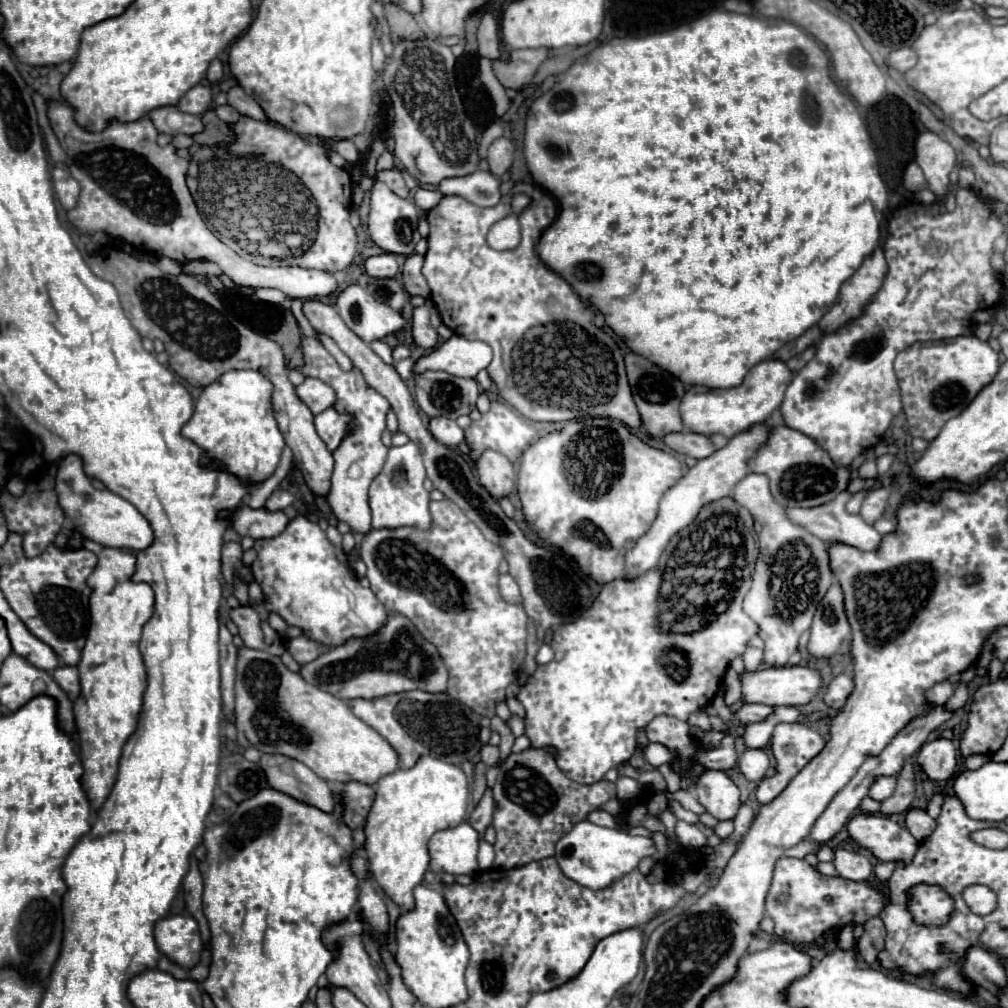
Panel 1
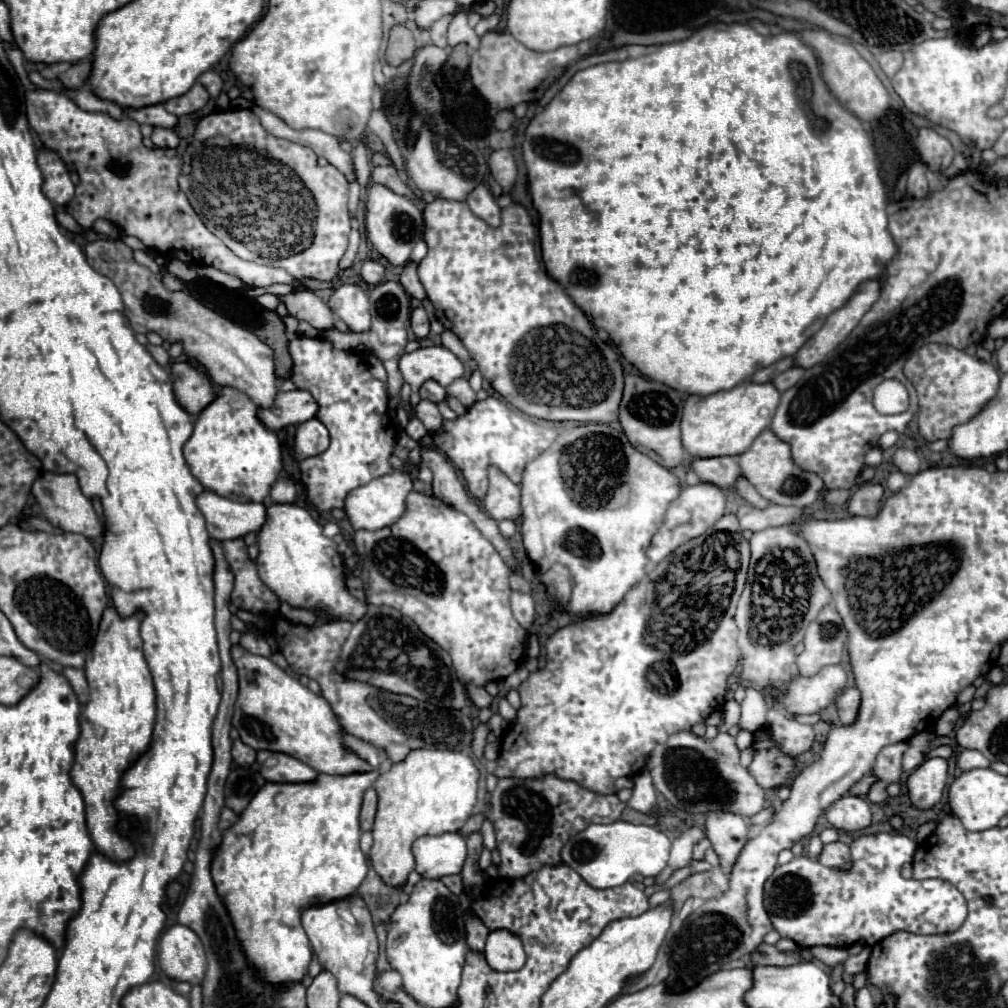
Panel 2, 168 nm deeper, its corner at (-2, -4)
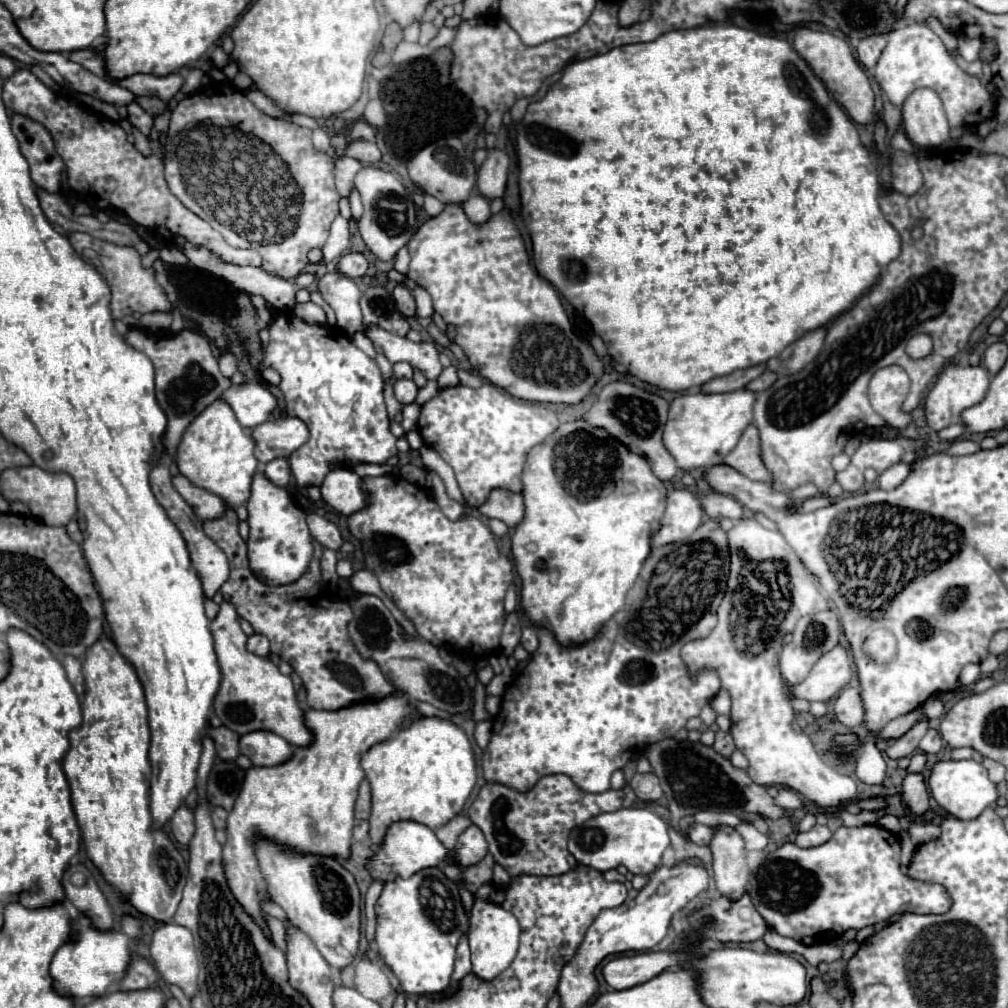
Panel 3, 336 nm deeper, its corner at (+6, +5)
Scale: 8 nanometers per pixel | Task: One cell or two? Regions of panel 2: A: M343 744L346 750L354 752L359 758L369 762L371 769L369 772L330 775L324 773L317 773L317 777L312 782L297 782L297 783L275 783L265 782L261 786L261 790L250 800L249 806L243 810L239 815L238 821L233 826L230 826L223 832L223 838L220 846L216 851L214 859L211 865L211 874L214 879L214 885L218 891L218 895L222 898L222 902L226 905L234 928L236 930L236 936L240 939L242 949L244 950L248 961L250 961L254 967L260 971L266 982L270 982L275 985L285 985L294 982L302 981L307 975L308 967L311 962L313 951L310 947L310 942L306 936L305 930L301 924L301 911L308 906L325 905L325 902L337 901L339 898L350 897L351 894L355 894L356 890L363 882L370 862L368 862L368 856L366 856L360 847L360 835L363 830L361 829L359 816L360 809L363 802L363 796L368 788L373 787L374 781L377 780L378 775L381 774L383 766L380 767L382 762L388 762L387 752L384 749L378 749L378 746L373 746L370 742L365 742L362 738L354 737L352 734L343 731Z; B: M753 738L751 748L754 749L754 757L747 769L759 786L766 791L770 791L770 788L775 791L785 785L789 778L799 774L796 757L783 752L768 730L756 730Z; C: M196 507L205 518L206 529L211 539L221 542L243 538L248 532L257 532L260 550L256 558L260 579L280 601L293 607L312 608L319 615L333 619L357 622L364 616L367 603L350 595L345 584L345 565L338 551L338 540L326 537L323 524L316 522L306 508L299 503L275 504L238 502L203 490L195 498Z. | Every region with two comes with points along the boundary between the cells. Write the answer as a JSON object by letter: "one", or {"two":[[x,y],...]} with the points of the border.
{"A":"one","B":"one","C":{"two":[[267,504],[265,508],[267,515],[265,521],[257,532]]}}

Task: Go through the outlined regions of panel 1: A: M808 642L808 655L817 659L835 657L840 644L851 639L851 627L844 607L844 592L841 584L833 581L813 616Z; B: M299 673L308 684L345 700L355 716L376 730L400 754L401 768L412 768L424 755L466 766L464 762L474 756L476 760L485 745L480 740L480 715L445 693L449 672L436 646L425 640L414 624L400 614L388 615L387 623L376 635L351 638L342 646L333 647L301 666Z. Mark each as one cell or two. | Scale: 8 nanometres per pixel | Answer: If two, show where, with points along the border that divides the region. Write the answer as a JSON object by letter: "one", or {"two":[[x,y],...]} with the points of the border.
{"A":"one","B":{"two":[[444,692],[412,689],[374,699],[357,698],[347,702]]}}

